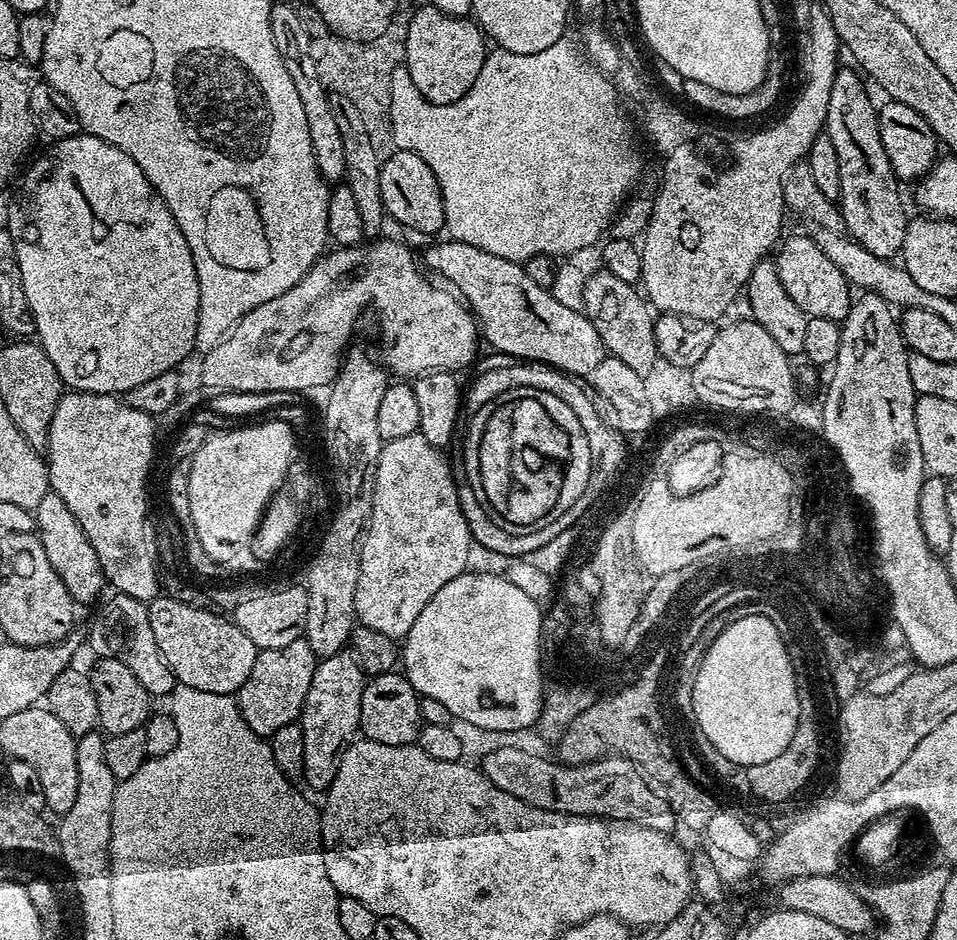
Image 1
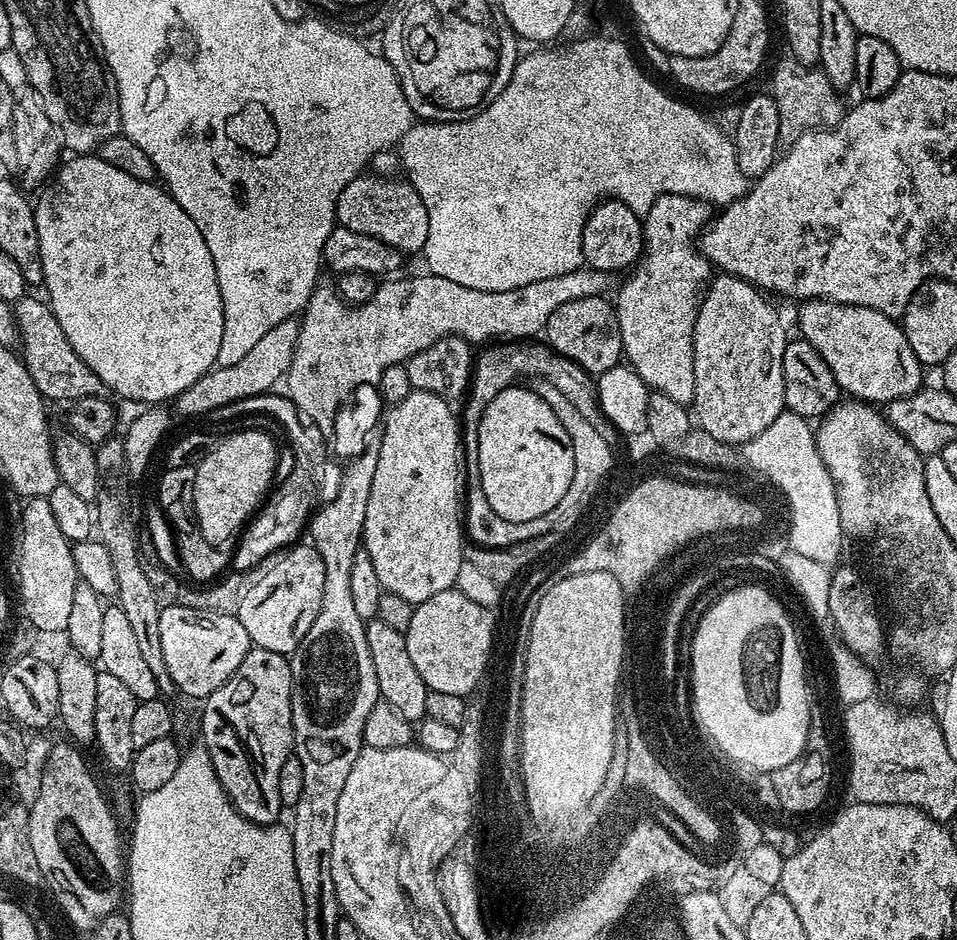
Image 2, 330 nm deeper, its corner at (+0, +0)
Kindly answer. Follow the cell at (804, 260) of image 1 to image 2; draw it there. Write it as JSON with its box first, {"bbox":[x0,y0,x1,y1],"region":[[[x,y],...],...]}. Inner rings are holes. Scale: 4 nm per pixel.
{"bbox":[796,300,925,406],"region":[[[806,300],[796,312],[799,335],[822,354],[841,393],[877,406],[913,396],[925,383],[925,369],[918,362],[903,327],[878,310],[829,300]]]}

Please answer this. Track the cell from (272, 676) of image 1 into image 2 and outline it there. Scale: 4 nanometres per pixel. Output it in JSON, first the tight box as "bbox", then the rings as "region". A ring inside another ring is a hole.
{"bbox":[200,646,294,824],"region":[[[255,646],[249,648],[246,658],[242,658],[242,662],[238,665],[238,670],[234,670],[234,674],[230,674],[230,678],[226,678],[226,682],[222,686],[218,686],[218,690],[214,690],[214,694],[207,696],[203,704],[204,713],[200,716],[200,732],[204,735],[202,747],[210,754],[214,774],[218,778],[222,790],[227,794],[229,802],[236,807],[238,814],[242,814],[250,822],[255,824],[277,823],[281,819],[280,812],[282,813],[282,805],[278,798],[278,774],[282,771],[282,762],[286,762],[286,758],[293,755],[294,752],[292,747],[292,665],[289,657],[283,652],[262,650]]]}

